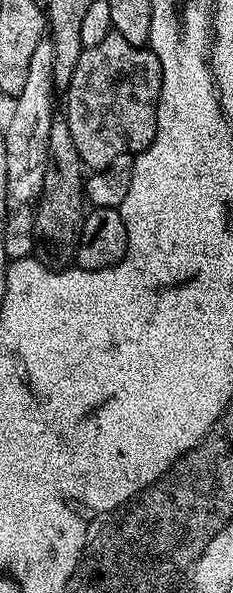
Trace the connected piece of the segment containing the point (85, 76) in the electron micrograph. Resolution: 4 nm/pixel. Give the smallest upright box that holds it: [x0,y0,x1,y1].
[66,31,162,170]

